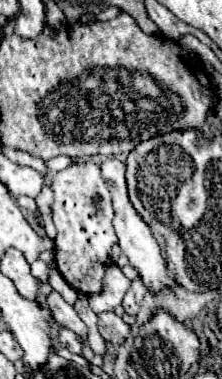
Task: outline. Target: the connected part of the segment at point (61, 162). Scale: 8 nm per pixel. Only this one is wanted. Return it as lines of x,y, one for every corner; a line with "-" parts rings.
59,155
59,157
53,157
53,159
45,161
45,165
51,169
51,173
57,173
57,171
69,167
69,165
71,165
71,159
65,157
65,155

